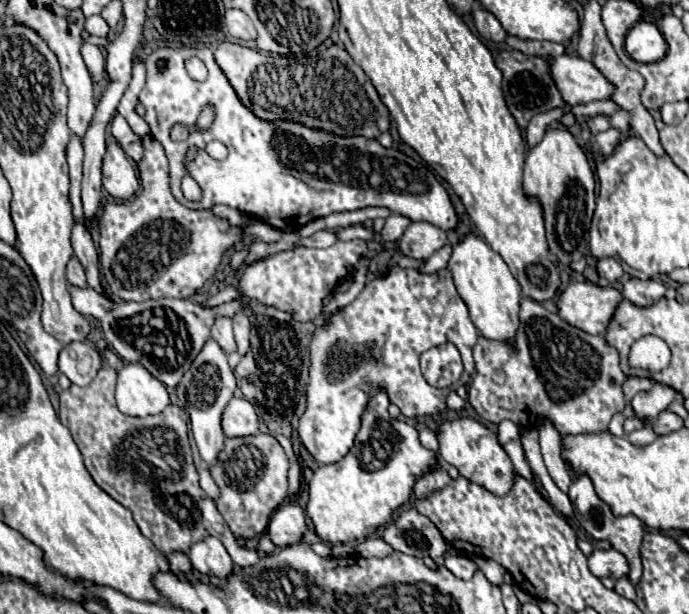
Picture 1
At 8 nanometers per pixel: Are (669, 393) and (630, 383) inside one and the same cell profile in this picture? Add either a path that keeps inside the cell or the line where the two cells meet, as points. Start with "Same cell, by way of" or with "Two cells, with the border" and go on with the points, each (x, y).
Two cells, with the border (629, 402), (632, 400), (632, 397), (635, 396), (635, 394), (638, 394), (642, 391), (648, 391), (648, 389), (651, 389), (656, 383)

